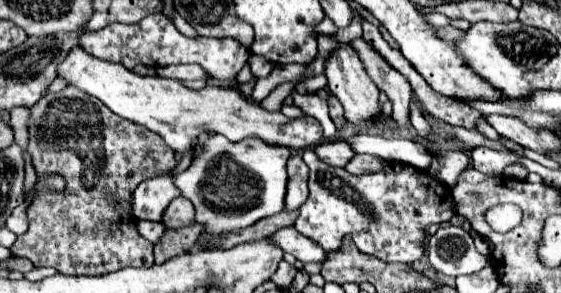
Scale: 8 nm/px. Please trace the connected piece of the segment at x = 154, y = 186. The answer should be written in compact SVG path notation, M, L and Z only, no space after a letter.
M158 176L144 180L136 190L134 190L134 216L138 220L152 220L152 222L162 222L162 216L168 208L168 204L180 196L180 190L174 186L174 176Z

